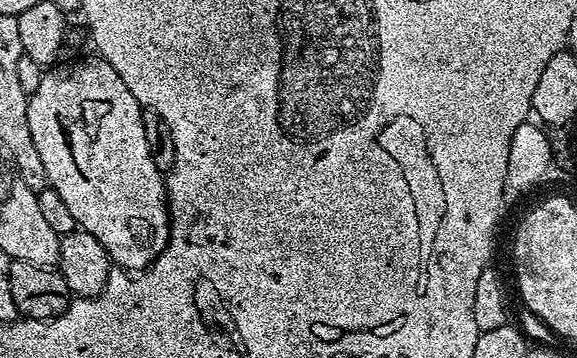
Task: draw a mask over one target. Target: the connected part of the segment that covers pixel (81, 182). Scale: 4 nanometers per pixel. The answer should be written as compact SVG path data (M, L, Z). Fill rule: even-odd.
M92 59L77 60L74 64L58 63L42 75L39 90L27 98L27 126L31 130L31 142L35 142L35 150L39 152L48 187L59 194L71 212L74 225L91 234L118 269L136 274L157 261L157 255L169 240L165 180L147 146L141 103L106 60Z

